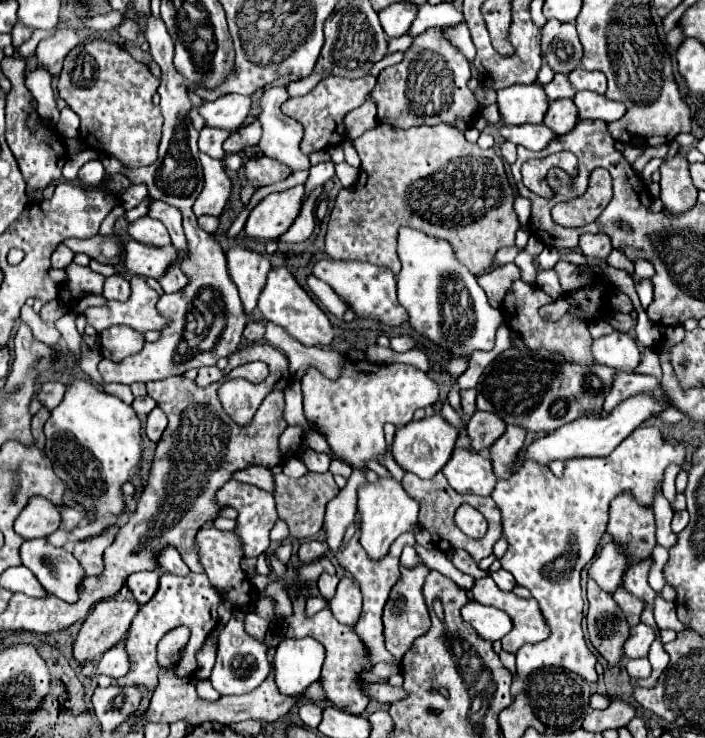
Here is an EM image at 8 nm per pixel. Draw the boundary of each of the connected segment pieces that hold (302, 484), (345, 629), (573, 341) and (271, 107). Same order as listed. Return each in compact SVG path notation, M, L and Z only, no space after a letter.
M308 472L302 478L288 478L286 474L274 476L274 500L276 500L278 518L288 524L290 536L298 540L312 538L322 530L324 506L328 500L334 498L334 494L338 494L338 486L334 484L334 478L330 472L324 472L324 474Z
M298 596L298 598L292 598L292 606L294 606L294 614L290 618L286 618L286 624L284 624L284 636L290 636L290 638L304 638L304 636L312 636L316 638L324 648L326 648L326 660L324 660L324 668L322 668L322 684L324 684L324 690L326 690L326 696L328 700L348 712L348 714L364 714L370 698L360 690L356 688L356 680L360 678L358 672L360 670L370 670L372 664L366 664L366 652L364 652L364 646L360 642L360 638L354 634L354 630L346 624L340 624L332 612L328 608L320 610L318 614L314 614L314 618L306 618L304 616L304 604L306 604L306 598Z
M522 280L514 282L510 286L510 290L506 292L502 304L500 304L500 310L502 310L502 316L506 320L506 324L518 334L522 336L522 342L528 350L548 350L556 356L564 356L564 360L572 360L574 364L588 364L592 366L594 364L594 358L592 358L592 336L588 332L588 326L582 324L582 322L576 322L572 320L568 314L564 314L558 322L550 322L550 320L544 320L538 316L538 308L544 306L544 304L550 304L552 298L538 286L530 286Z
M284 86L264 88L258 114L262 124L260 148L268 158L288 164L292 170L306 170L310 168L310 162L298 146L302 140L302 124L280 112L280 104L284 100L288 100Z

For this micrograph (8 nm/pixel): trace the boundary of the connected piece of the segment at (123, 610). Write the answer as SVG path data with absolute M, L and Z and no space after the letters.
M108 598L98 602L84 620L78 638L72 646L74 660L86 662L102 658L106 650L116 646L126 636L136 612L136 600Z

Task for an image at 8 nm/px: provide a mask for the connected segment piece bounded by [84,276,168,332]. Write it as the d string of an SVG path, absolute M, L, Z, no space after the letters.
M132 276L130 286L132 286L130 300L108 302L102 308L88 308L84 312L86 322L98 332L114 324L124 324L138 332L162 330L168 320L164 320L164 316L160 316L160 312L156 310L156 302L160 296L140 276Z

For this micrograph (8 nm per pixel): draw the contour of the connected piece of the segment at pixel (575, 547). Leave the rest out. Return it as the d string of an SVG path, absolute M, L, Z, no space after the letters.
M640 426L606 458L568 460L562 478L546 472L536 462L526 462L508 480L498 480L492 498L502 510L504 536L508 540L508 552L500 558L500 564L514 576L518 586L530 590L550 628L548 640L524 644L516 652L520 678L544 666L564 666L590 682L598 680L594 670L598 658L590 652L582 630L584 599L580 572L592 560L606 532L610 502L628 492L638 504L652 508L670 464L684 468L684 446L664 442L654 426Z

